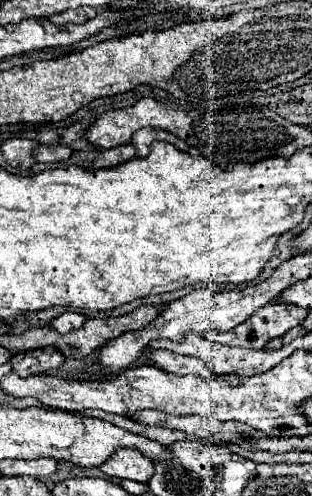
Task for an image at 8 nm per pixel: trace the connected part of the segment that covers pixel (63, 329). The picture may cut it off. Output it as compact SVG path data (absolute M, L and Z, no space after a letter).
M63 312L63 314L59 314L57 318L53 318L51 328L55 328L55 330L61 332L61 334L67 334L69 330L83 326L85 320L87 320L87 318L85 318L83 314L77 314L77 312Z

